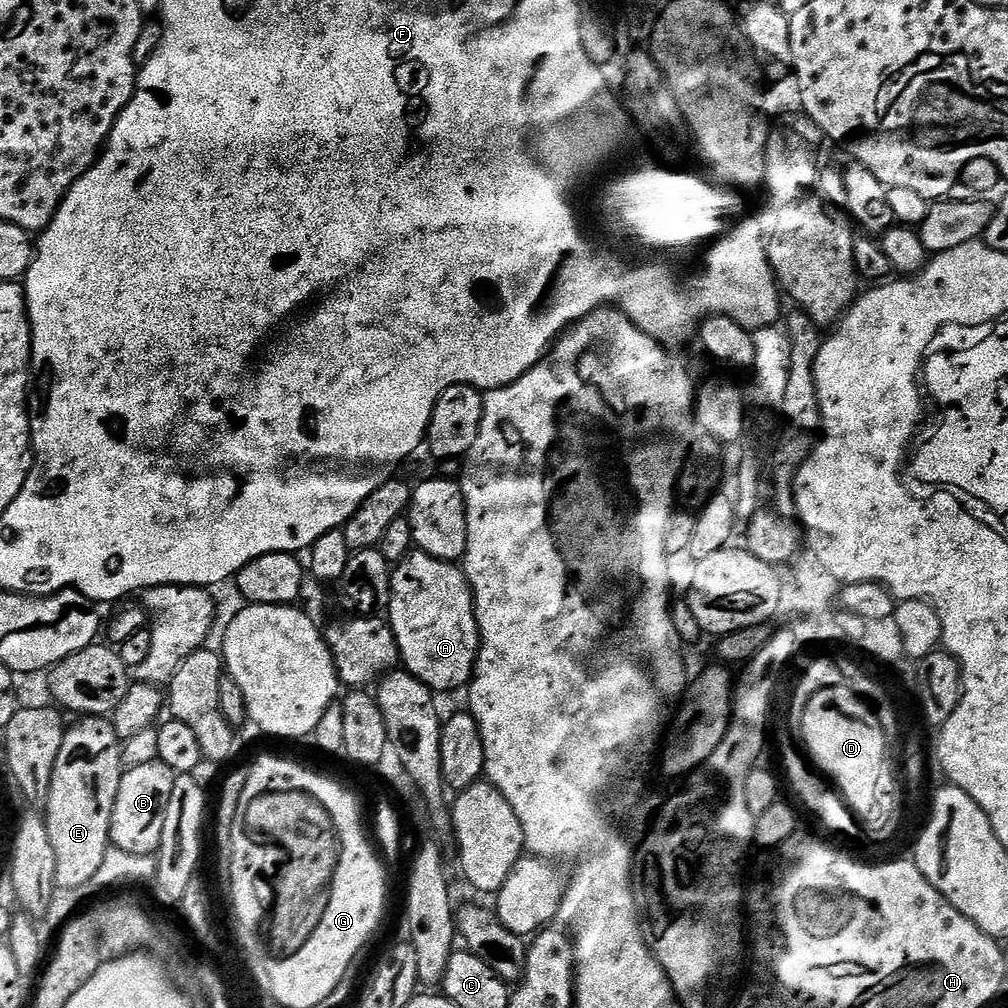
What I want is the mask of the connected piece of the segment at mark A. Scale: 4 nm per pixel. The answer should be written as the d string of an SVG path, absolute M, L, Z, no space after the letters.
M413 550L391 569L392 573L392 590L388 594L388 602L386 605L386 619L392 628L392 633L396 639L396 645L400 651L400 664L403 671L409 672L414 678L418 678L418 682L422 682L428 688L432 689L433 693L450 692L455 693L456 688L463 689L465 685L472 679L472 670L476 667L476 653L480 650L480 632L476 629L476 614L472 607L472 589L468 586L468 579L464 577L463 571L455 563L439 560L430 554Z

